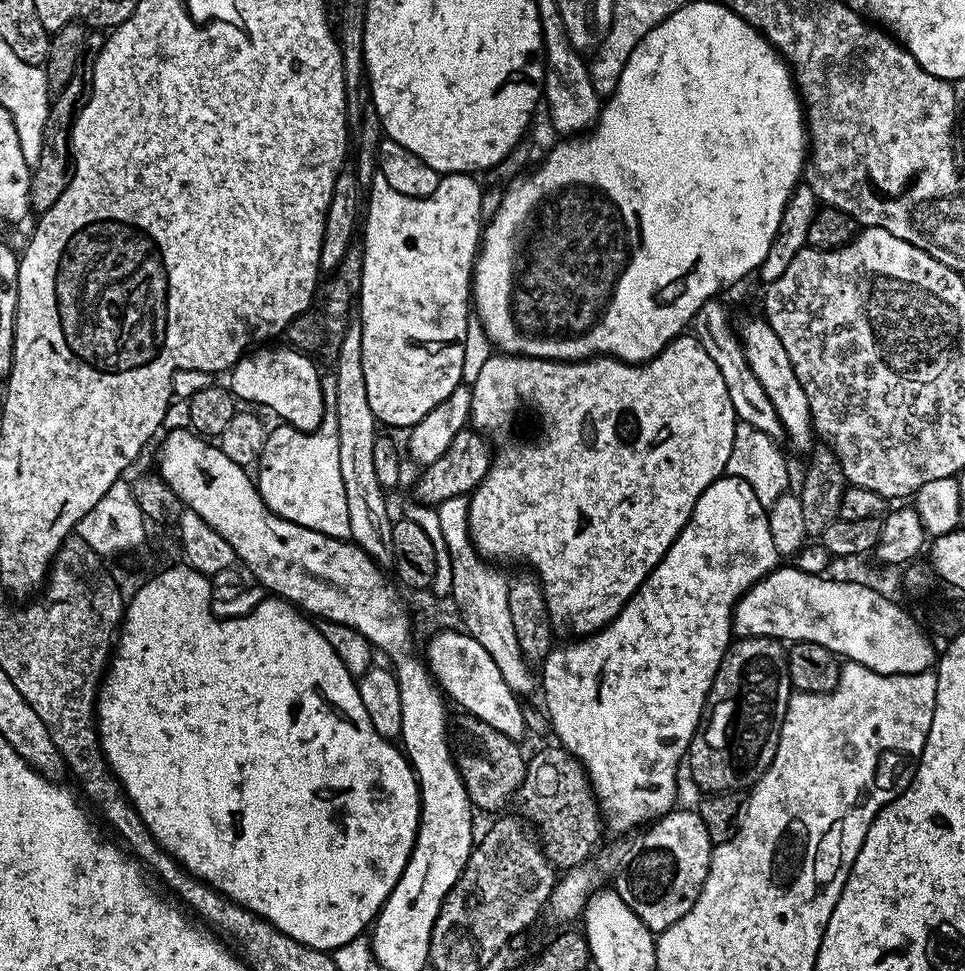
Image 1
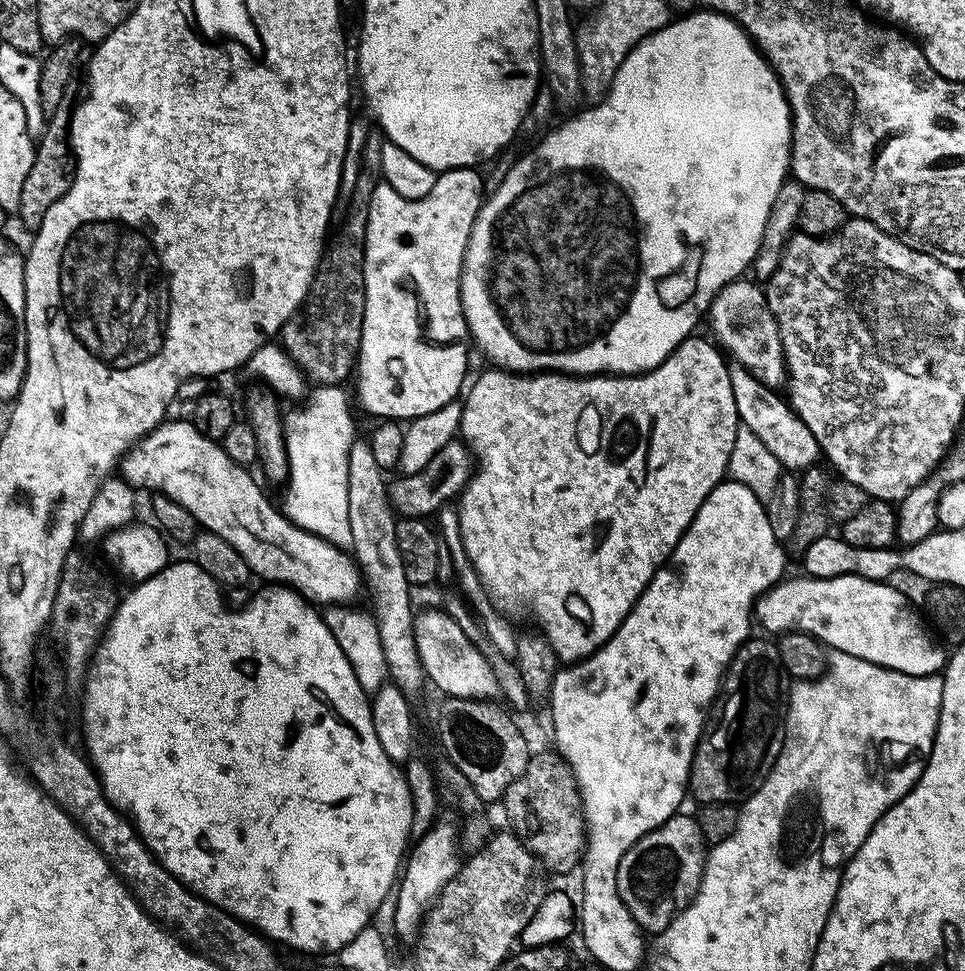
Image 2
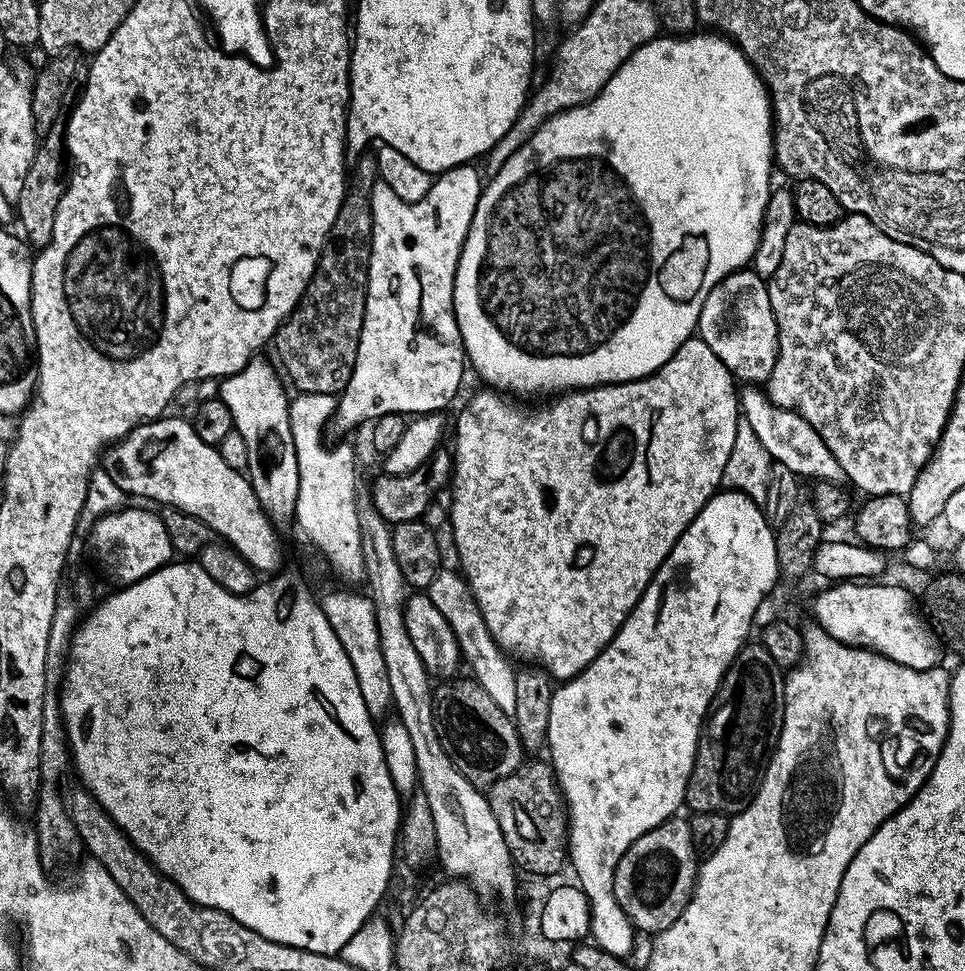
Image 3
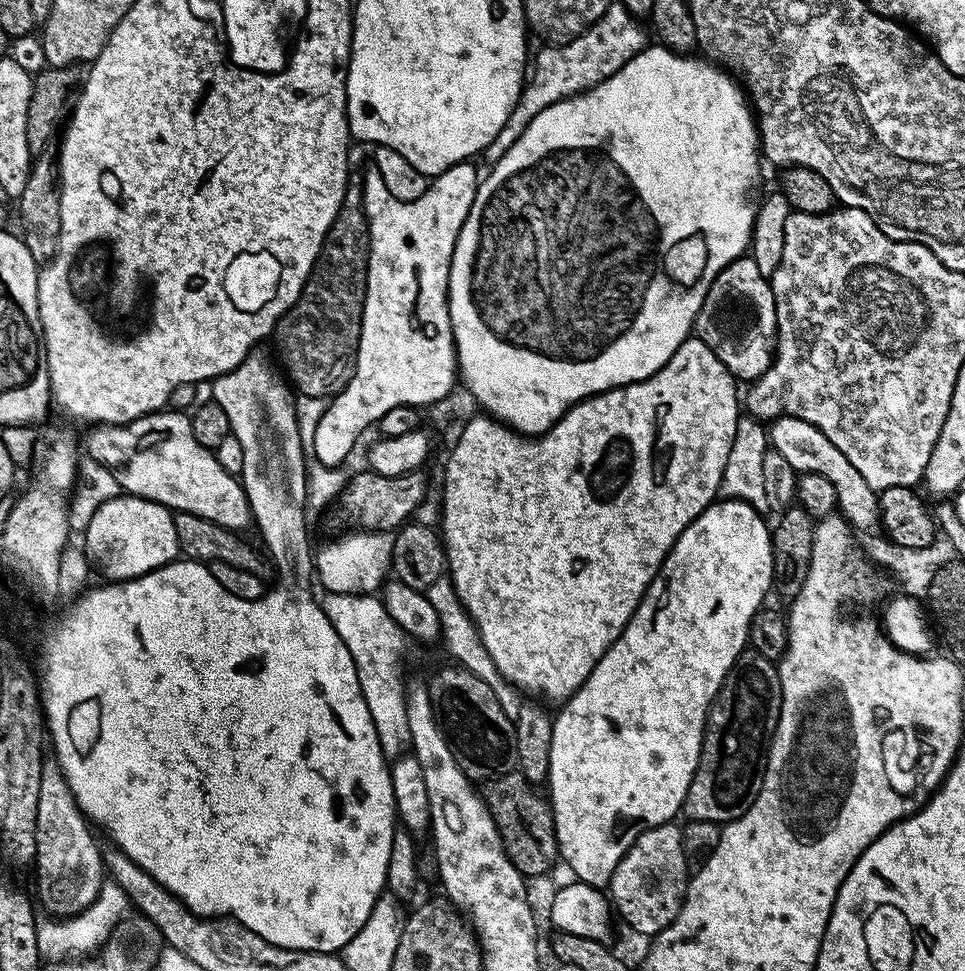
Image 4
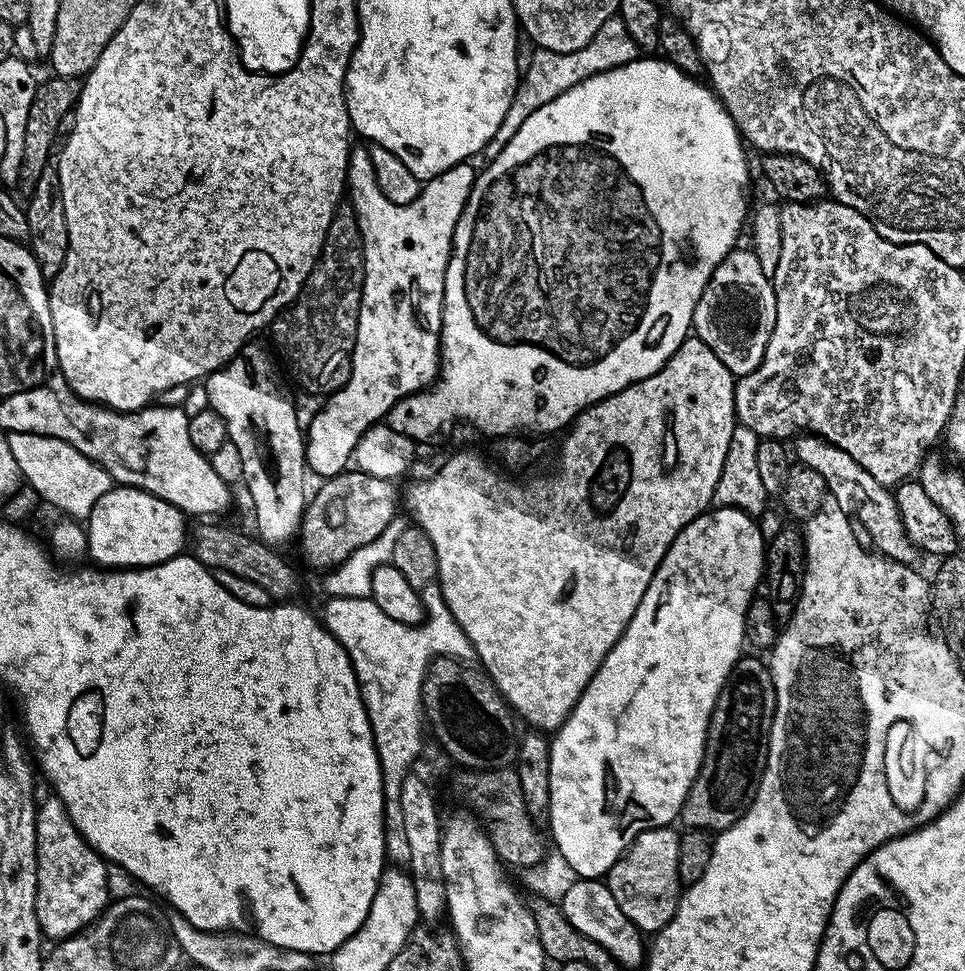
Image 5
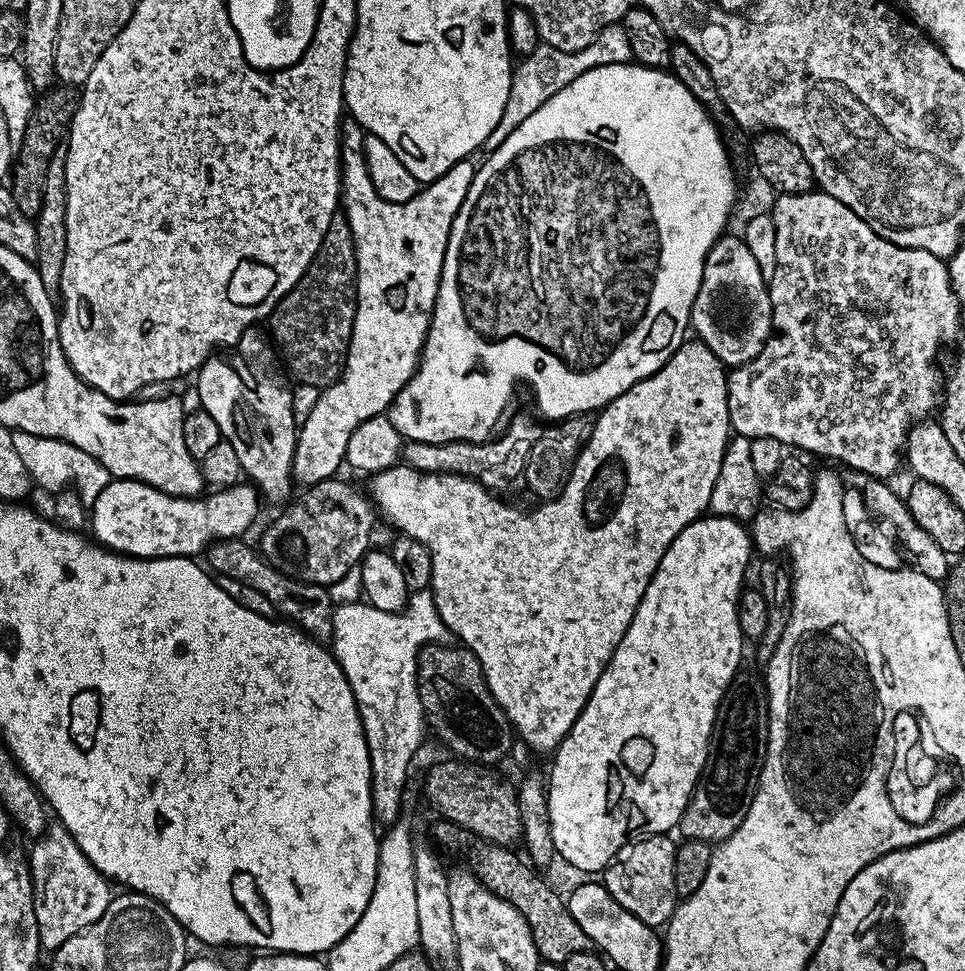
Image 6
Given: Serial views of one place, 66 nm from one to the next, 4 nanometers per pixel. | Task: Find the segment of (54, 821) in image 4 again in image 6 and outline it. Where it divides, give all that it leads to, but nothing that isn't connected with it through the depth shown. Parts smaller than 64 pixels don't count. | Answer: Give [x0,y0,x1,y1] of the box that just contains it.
[27,822,113,950]

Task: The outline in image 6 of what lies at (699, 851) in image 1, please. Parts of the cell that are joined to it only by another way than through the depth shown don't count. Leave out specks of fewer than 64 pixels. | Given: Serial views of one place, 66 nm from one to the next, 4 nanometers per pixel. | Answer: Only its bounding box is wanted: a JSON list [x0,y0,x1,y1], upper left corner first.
[602,834,678,926]

